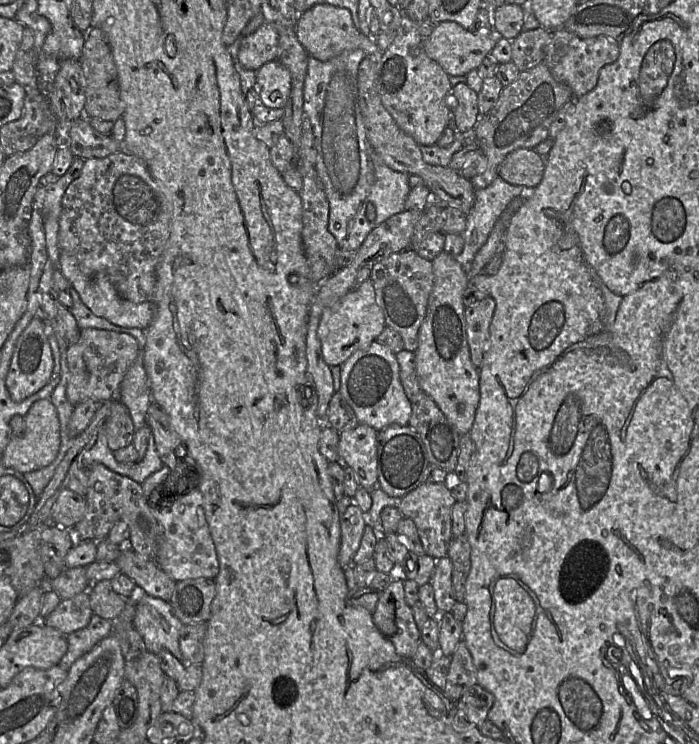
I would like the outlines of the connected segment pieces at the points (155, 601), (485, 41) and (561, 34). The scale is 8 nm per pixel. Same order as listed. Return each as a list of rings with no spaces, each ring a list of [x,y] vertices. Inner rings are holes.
[[[138,591],[133,600],[136,606],[133,626],[142,636],[146,650],[157,656],[163,650],[167,650],[182,661],[179,639],[184,624],[174,615],[170,603],[142,591]]]
[[[444,21],[437,23],[428,38],[423,38],[423,48],[427,56],[437,62],[448,76],[466,76],[490,55],[497,40],[494,31],[476,32],[465,29],[456,22]]]
[[[564,28],[551,32],[551,40],[546,46],[545,63],[553,77],[566,84],[573,93],[573,99],[579,98],[591,91],[597,84],[601,68],[615,62],[620,53],[619,42],[610,40],[605,36],[580,38]]]

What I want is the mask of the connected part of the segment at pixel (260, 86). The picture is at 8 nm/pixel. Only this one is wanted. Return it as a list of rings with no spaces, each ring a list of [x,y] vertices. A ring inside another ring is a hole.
[[[279,60],[267,62],[256,71],[256,87],[265,106],[284,108],[292,88],[291,74]]]

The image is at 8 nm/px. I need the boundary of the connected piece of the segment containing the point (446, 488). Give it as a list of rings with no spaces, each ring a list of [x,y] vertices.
[[[449,479],[446,483],[425,481],[401,498],[398,508],[404,517],[415,523],[426,555],[433,557],[435,560],[447,556],[448,547],[452,541],[451,514],[452,507],[456,502],[450,491],[452,481],[454,480]]]

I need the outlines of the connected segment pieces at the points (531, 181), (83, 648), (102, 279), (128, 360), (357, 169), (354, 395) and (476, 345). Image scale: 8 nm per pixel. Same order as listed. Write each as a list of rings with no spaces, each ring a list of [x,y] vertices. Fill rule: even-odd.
[[[520,148],[509,153],[499,167],[499,176],[513,185],[535,188],[542,180],[545,157],[533,148]]]
[[[95,614],[89,624],[66,636],[67,651],[58,663],[58,666],[67,671],[82,655],[89,652],[97,643],[112,632],[111,620],[106,620]]]
[[[60,253],[56,266],[63,276],[69,281],[72,288],[79,294],[83,304],[98,317],[105,318],[114,325],[125,328],[138,328],[146,330],[152,323],[155,316],[155,303],[153,301],[133,303],[122,298],[108,276],[104,273],[97,273],[92,276],[85,275],[79,268],[74,257]]]
[[[87,328],[80,330],[78,341],[69,346],[66,352],[68,382],[66,397],[76,406],[92,400],[98,404],[118,395],[120,384],[138,355],[138,342],[129,334],[111,330]]]
[[[361,49],[345,51],[325,62],[309,56],[303,92],[304,113],[311,122],[317,149],[315,168],[329,202],[328,229],[341,249],[353,251],[359,250],[375,227],[405,210],[405,202],[411,191],[409,174],[394,171],[386,166],[367,141],[358,92],[358,69],[366,56],[368,55]],[[368,204],[373,204],[375,207],[373,221],[366,216]]]
[[[376,340],[368,348],[356,351],[342,364],[340,392],[354,410],[359,423],[369,425],[378,432],[392,424],[409,425],[412,403],[407,398],[401,383],[400,366],[396,354]]]
[[[487,296],[480,302],[465,307],[467,342],[470,358],[478,369],[489,346],[490,323],[495,311],[495,300]]]

